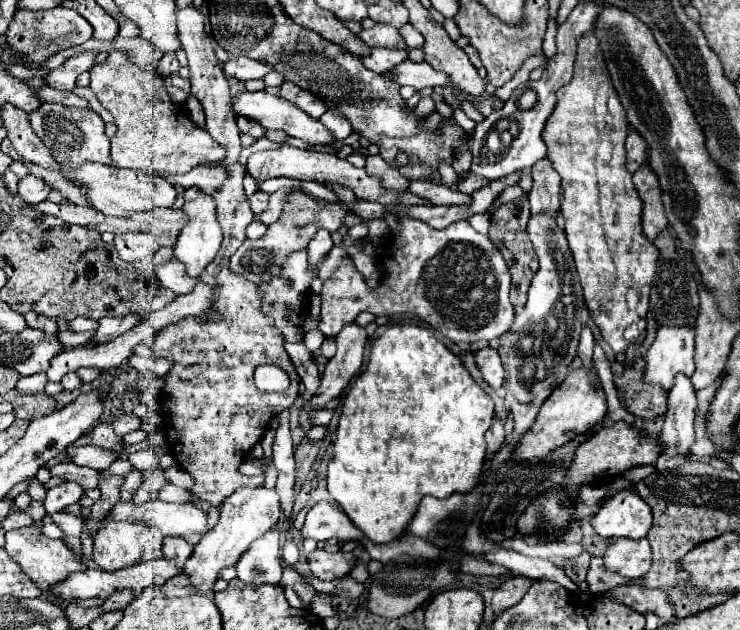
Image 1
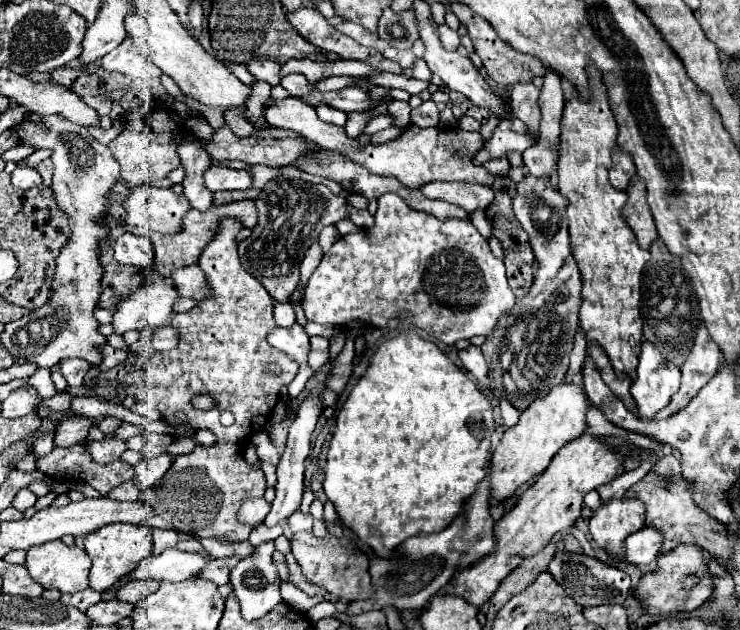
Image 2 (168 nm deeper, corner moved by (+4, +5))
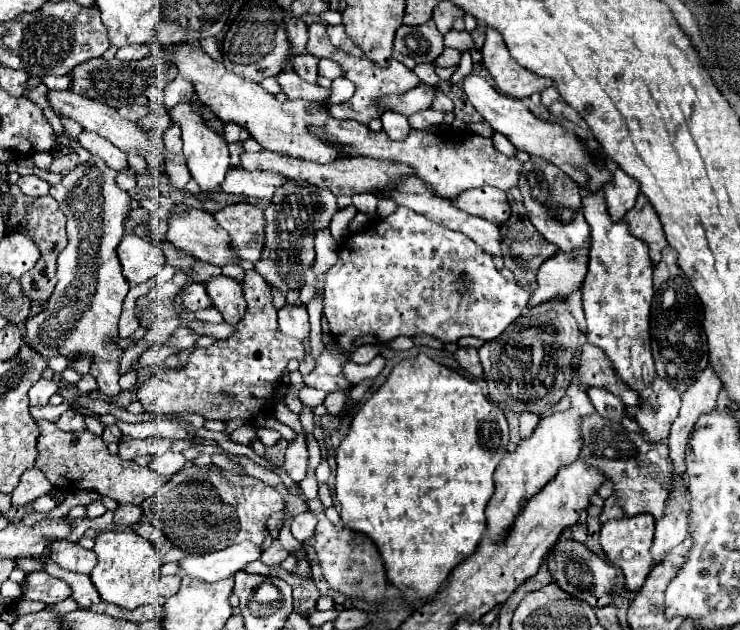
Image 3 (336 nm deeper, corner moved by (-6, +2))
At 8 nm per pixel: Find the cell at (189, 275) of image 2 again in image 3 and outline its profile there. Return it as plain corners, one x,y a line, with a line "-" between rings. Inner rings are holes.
212,276
204,286
208,296
214,300
214,308
224,316
224,320
228,324
238,324
246,312
242,286
226,276

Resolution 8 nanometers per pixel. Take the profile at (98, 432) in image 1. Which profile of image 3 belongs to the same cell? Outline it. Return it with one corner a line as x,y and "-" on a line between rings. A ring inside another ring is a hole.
68,410
64,412
56,422
54,422
60,430
64,432
76,432
76,430
84,430
84,416
76,410

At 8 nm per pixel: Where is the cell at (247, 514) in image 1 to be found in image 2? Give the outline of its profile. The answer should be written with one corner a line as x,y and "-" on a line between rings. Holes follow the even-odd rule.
246,497
240,503
240,509
236,513
236,519
242,525
250,525
250,527
258,527
262,525
264,517
270,513
270,503
264,497

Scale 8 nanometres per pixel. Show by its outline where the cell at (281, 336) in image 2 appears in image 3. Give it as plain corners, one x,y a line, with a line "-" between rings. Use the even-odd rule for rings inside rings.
284,304
278,310
278,324
284,334
294,338
304,340
310,334
310,322
304,304

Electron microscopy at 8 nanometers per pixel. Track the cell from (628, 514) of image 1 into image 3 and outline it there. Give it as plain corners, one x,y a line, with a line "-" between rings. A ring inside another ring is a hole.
640,514
634,518
606,522
600,530
600,546
602,546
604,554
608,556
608,560
624,572
624,578
626,578
624,590
626,592
638,592
654,566
654,560
650,554
650,546
652,546
652,538
654,538
654,524
656,524
656,520
650,514

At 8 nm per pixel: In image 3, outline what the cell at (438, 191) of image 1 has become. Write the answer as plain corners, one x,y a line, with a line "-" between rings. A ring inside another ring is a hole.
492,186
468,190
458,200
452,200
452,204
468,214
480,216
494,224
504,224
510,218
510,204
506,192

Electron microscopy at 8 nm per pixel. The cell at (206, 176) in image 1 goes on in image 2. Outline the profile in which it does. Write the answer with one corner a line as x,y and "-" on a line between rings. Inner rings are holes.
212,165
204,173
206,187
216,193
224,189
248,189
252,187
252,177
248,171
234,171
224,165

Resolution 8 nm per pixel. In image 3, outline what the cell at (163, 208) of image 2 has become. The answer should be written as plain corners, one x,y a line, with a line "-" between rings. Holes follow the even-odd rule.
190,208
182,216
172,216
168,242
176,248
192,252
198,260
220,268
226,264
240,264
240,258
232,250
230,236
206,210

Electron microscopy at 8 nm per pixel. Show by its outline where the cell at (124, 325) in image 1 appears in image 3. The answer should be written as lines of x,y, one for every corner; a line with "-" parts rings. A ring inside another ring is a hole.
188,282
184,288
182,288
182,304
184,304
184,310
188,312
196,312
200,308
210,308
212,306
212,300
208,298
206,290
202,284
198,282

